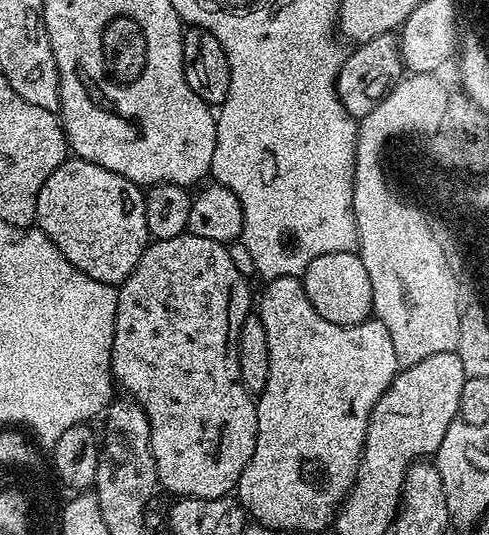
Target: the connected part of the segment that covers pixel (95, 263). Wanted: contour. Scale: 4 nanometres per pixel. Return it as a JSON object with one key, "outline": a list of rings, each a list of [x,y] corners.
{"outline":[[[66,158],[64,163],[43,181],[43,189],[37,194],[36,226],[44,235],[87,277],[95,281],[103,281],[120,285],[125,278],[139,265],[145,248],[149,246],[149,230],[147,229],[147,213],[145,212],[145,191],[138,184],[119,173],[111,173],[111,169],[103,169],[103,165],[95,165],[86,159]]]}

